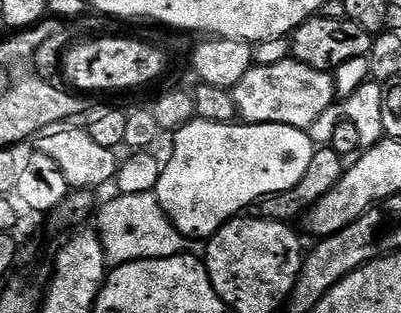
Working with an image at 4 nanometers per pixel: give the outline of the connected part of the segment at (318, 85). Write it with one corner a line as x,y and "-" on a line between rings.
290,57
270,67
254,65
232,93
240,118
246,123
282,123
309,129
335,100
335,79
328,71
316,71

